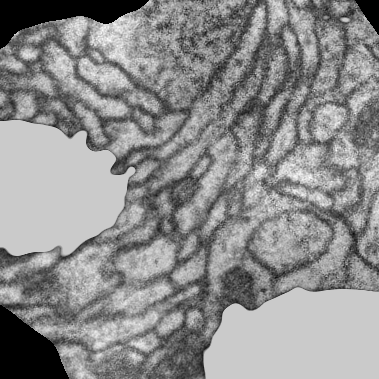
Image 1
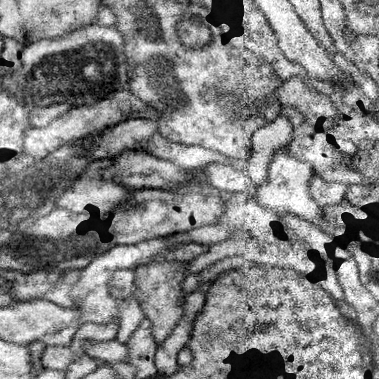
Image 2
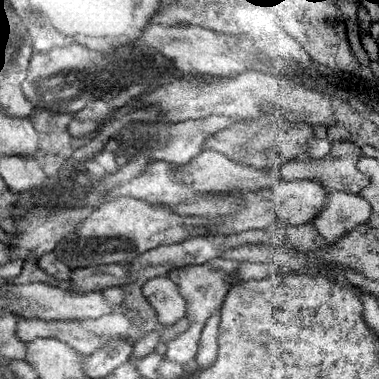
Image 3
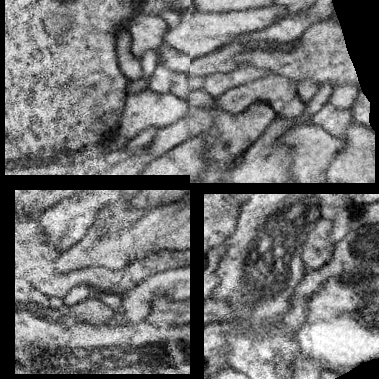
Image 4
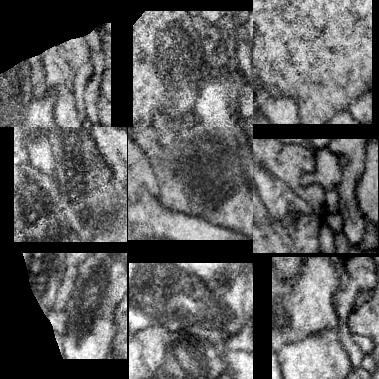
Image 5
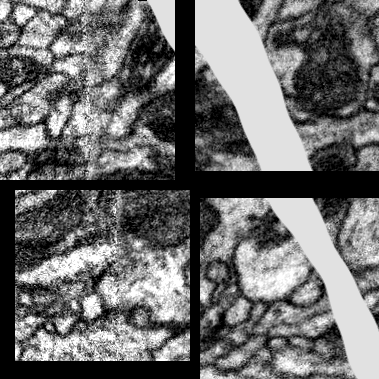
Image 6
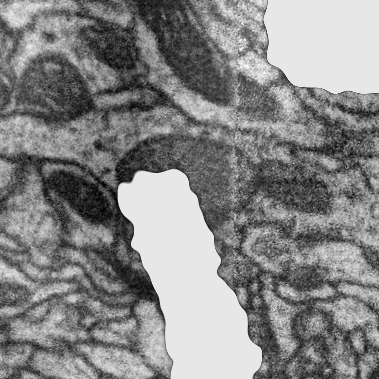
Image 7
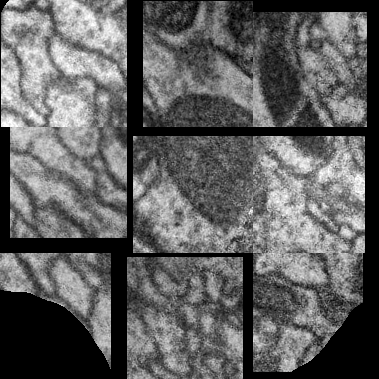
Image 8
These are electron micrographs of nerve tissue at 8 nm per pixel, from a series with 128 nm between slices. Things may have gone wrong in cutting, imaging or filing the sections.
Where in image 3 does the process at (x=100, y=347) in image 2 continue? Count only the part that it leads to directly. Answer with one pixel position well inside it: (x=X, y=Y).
(x=149, y=366)

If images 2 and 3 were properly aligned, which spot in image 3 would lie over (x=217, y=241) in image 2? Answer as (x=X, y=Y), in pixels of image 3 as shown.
(x=245, y=247)

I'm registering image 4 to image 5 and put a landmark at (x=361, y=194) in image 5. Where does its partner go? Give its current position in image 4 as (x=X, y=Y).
(x=179, y=50)

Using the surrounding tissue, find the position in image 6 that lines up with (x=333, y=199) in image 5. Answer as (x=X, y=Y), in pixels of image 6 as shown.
(x=212, y=342)

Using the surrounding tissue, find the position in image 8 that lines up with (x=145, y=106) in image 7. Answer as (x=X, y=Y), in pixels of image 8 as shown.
(x=240, y=65)

